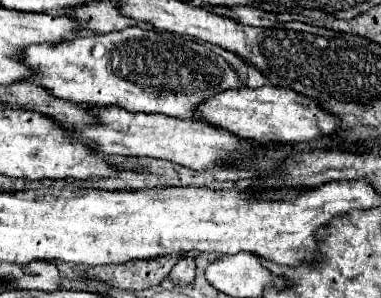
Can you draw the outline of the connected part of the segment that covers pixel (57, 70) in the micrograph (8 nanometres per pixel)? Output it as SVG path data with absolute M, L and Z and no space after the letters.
M125 28L91 38L77 36L55 46L29 46L23 58L37 72L37 84L63 100L87 108L119 106L129 112L195 118L203 100L245 86L229 62L209 44L155 28Z

